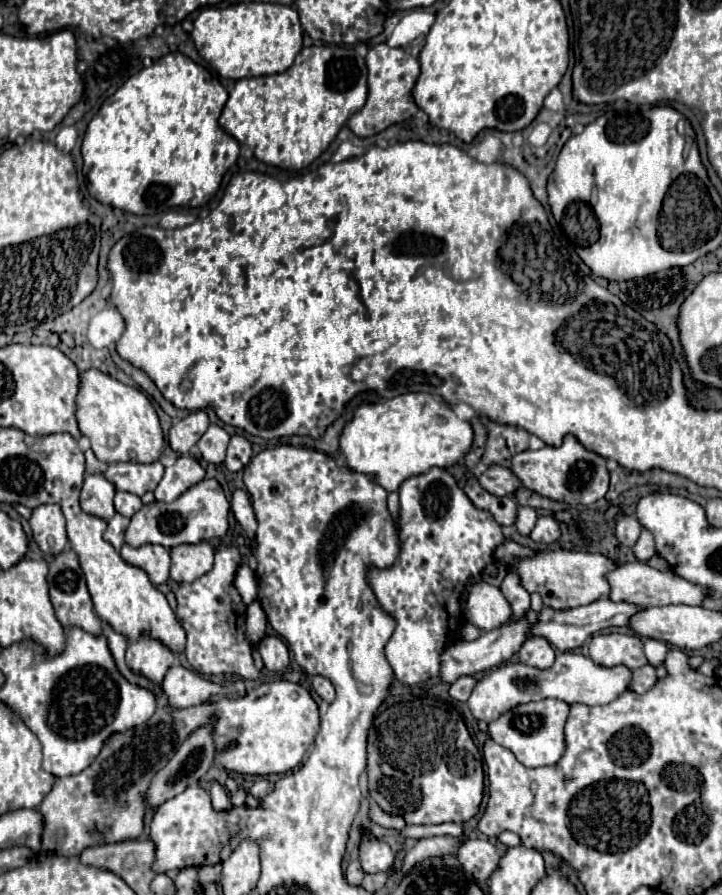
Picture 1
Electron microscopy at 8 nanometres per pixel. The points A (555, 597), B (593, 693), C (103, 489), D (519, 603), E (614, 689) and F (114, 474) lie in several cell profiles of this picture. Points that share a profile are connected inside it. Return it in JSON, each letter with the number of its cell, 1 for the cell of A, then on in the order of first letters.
{"A":1,"B":2,"C":3,"D":4,"E":2,"F":5}

